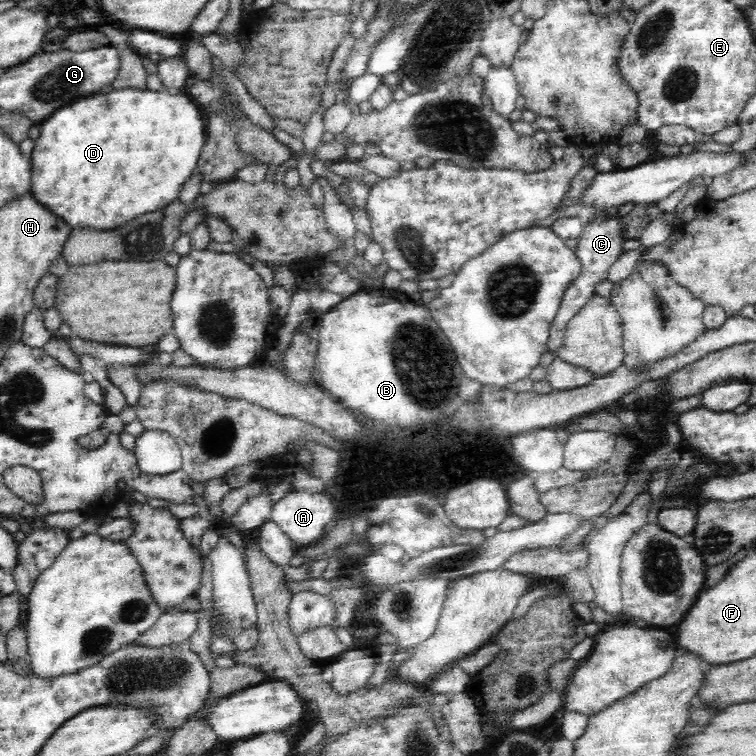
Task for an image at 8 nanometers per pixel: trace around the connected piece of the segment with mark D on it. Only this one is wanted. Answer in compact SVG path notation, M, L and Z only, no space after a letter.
M114 88L108 93L93 93L92 96L84 96L72 101L72 104L64 105L56 109L46 120L38 125L40 136L35 140L35 147L31 153L31 189L32 197L48 208L50 212L56 212L70 228L96 228L96 230L113 230L134 220L138 216L148 212L155 212L164 208L178 199L186 181L192 176L197 167L200 153L206 142L205 122L198 106L188 98L186 94L170 93L158 90L142 88Z

